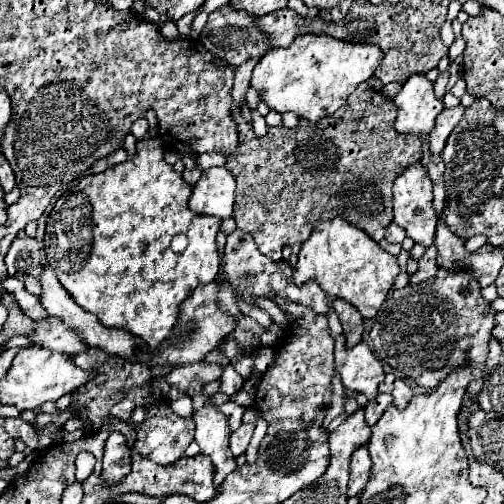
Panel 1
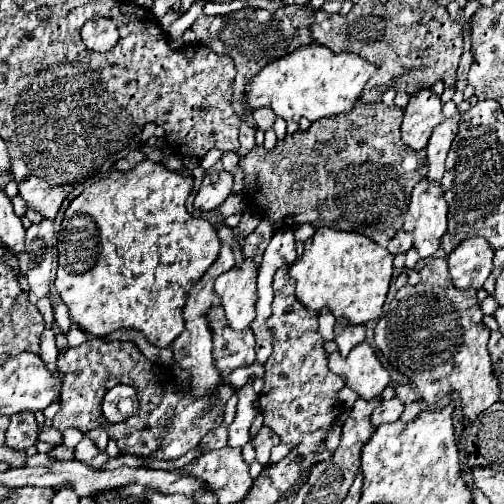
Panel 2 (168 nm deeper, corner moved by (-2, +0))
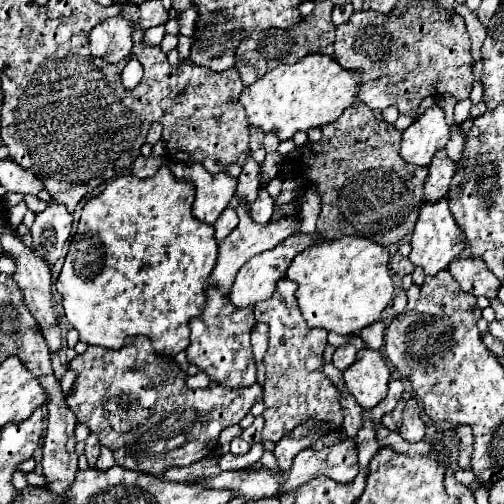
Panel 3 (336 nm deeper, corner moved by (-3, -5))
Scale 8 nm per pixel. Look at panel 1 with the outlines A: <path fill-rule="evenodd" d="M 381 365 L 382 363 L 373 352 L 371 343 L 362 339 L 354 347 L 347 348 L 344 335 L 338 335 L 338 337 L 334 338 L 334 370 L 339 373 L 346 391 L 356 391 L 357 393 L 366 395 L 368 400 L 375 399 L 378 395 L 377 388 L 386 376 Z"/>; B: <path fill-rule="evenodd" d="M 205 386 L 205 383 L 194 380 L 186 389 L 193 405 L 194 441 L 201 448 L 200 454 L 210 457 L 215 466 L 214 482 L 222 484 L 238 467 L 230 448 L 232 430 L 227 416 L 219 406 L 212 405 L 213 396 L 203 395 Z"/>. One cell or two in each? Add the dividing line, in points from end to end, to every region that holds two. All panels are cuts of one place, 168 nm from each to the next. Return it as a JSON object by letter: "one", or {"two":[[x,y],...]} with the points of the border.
{"A":"one","B":"one"}

